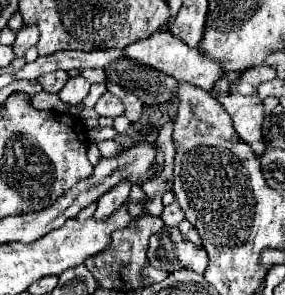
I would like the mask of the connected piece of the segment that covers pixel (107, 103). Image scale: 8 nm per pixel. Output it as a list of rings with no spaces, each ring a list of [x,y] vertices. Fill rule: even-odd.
[[[105,93],[95,103],[95,111],[101,117],[119,117],[119,115],[123,115],[123,105],[121,105],[121,99],[119,97],[115,97],[113,93]]]

